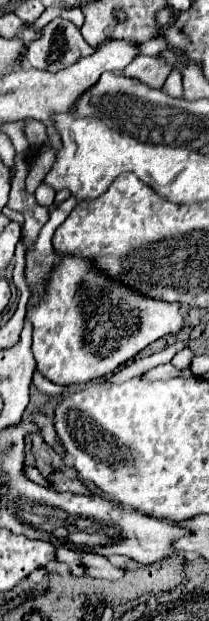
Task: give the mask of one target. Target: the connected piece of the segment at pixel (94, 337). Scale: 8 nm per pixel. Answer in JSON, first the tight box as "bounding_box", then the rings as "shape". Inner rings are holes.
{"bounding_box":[26,252,184,386],"shape":[[[54,252],[54,256],[56,260],[50,270],[50,280],[46,280],[46,296],[38,296],[38,300],[28,300],[28,314],[26,314],[26,320],[30,320],[30,324],[34,326],[32,354],[36,366],[40,372],[46,372],[46,376],[52,382],[60,380],[62,386],[70,386],[70,384],[86,384],[92,380],[100,380],[112,374],[120,364],[134,358],[148,344],[156,342],[166,334],[182,330],[184,304],[164,302],[144,296],[142,292],[102,272],[92,260],[78,258],[74,254],[62,256],[58,252]]]}

